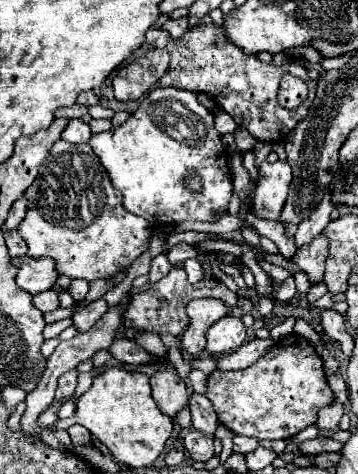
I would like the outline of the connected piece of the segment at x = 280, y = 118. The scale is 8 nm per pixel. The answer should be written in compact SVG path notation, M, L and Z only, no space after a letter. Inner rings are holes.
M198 24L178 40L174 40L162 28L150 28L150 32L146 32L146 40L150 40L152 46L170 52L170 68L160 84L186 88L192 92L206 92L214 96L218 106L228 112L240 128L246 128L252 136L264 142L284 141L292 128L308 114L310 104L316 96L316 82L308 76L306 68L300 68L298 64L264 64L258 60L256 54L246 54L242 52L242 48L234 46L226 38L224 28L216 24ZM282 74L298 76L308 84L308 100L294 110L282 108L276 100L276 90L280 86Z

